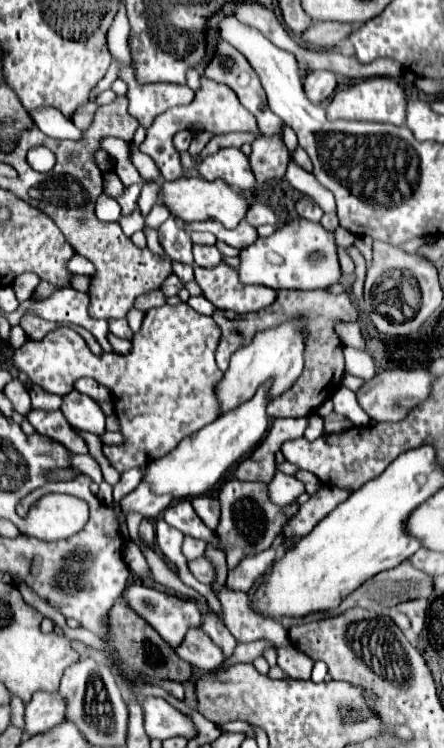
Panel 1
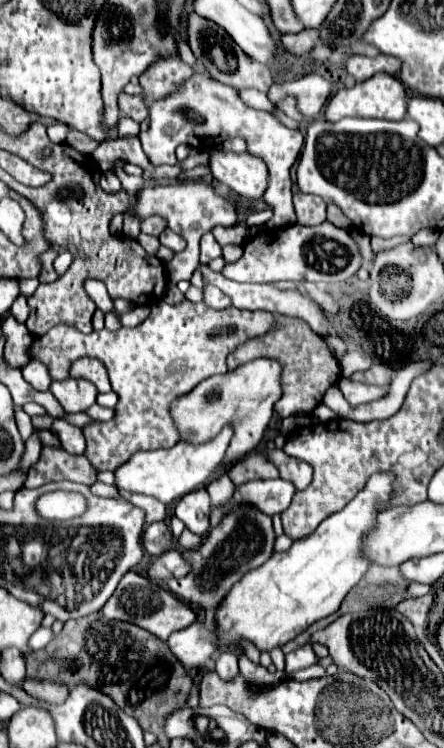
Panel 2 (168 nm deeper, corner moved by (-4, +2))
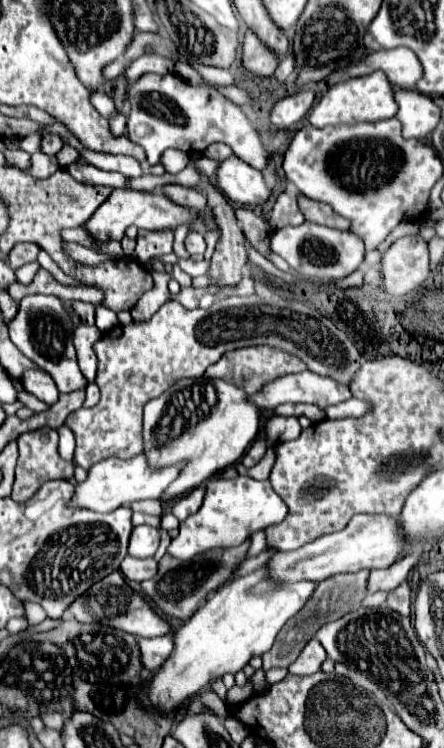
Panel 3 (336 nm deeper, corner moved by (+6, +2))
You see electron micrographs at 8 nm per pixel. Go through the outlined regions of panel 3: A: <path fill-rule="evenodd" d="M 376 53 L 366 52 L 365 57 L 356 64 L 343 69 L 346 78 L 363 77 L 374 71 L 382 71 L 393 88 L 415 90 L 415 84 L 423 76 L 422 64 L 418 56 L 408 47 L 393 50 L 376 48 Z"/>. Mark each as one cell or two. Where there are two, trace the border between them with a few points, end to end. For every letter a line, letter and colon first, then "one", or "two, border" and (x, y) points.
A: one

